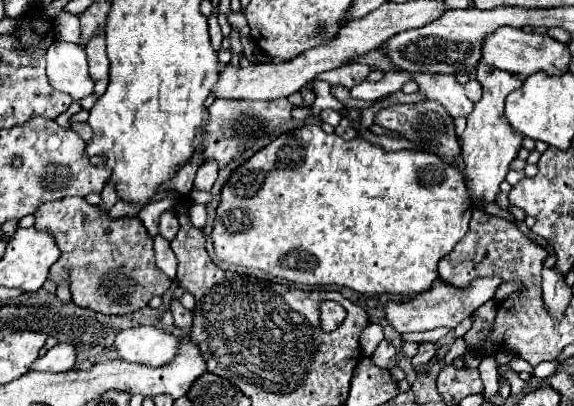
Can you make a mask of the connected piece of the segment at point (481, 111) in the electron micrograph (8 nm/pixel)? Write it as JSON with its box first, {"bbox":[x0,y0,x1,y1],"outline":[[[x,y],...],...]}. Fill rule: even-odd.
{"bbox":[461,64,523,206],"outline":[[[479,64],[477,66],[477,80],[483,86],[483,98],[473,106],[471,116],[467,116],[467,128],[461,136],[461,154],[465,160],[465,180],[467,180],[467,188],[469,188],[469,196],[473,200],[473,204],[477,206],[477,198],[483,198],[483,202],[493,202],[497,192],[499,192],[499,184],[505,180],[507,172],[509,172],[509,164],[511,160],[517,156],[519,148],[523,146],[523,136],[519,136],[517,132],[511,130],[511,126],[507,124],[507,118],[503,114],[503,106],[505,106],[505,98],[523,86],[523,80],[515,74],[503,72],[499,68],[491,68],[487,64]]]}

